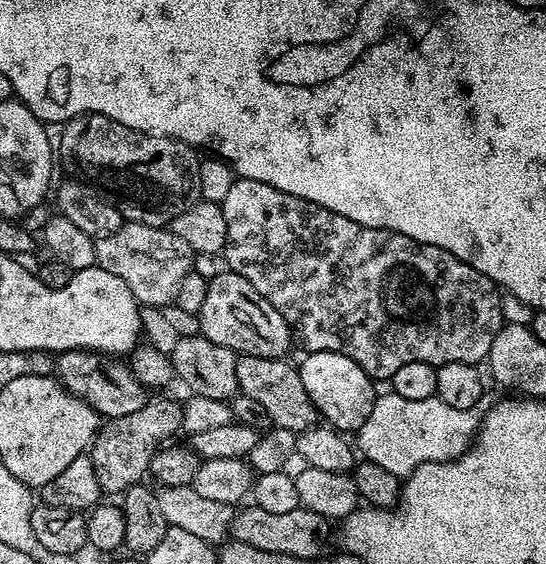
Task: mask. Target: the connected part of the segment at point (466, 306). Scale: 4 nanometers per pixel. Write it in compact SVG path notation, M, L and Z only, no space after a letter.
M237 178L233 186L229 186L229 194L225 194L222 202L222 210L225 214L225 230L227 231L227 245L221 253L222 259L227 259L226 267L238 275L248 279L269 302L280 312L282 318L291 328L291 335L303 347L304 353L309 352L340 352L365 370L365 374L372 381L377 379L389 379L401 366L408 362L425 362L426 364L440 365L449 362L465 362L478 365L486 361L489 350L493 346L493 338L504 326L501 314L501 302L503 301L499 285L494 284L481 270L473 270L461 258L441 250L437 246L429 246L417 242L400 232L374 228L373 226L361 226L361 222L353 222L353 218L345 218L333 210L325 210L325 206L317 206L305 198L293 198L293 194L285 194L285 190L277 190L265 182L245 180Z

